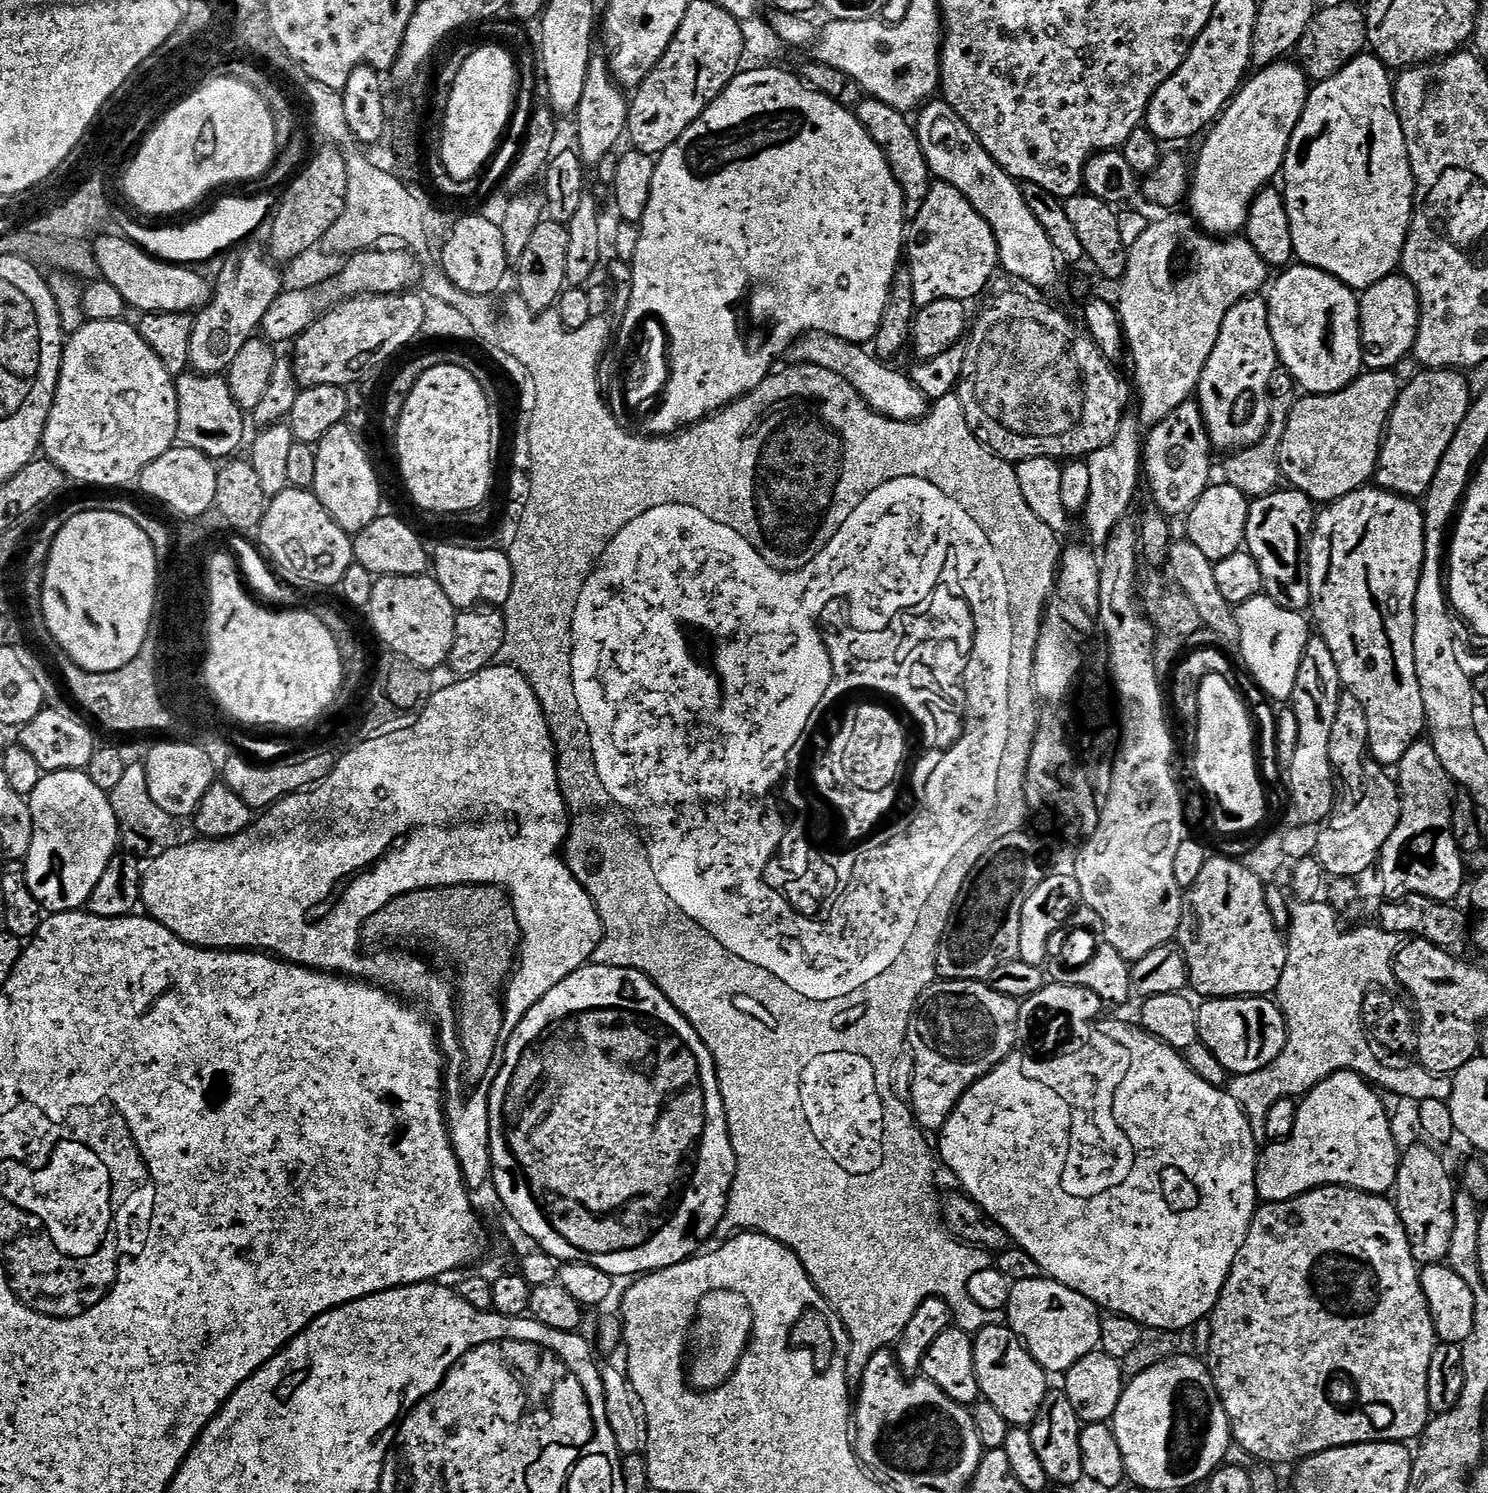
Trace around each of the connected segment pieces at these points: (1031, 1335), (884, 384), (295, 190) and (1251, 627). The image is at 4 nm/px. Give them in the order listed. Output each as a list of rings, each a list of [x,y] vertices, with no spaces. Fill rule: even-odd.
[[[1041,1278],[1011,1285],[1009,1302],[1006,1307],[1006,1324],[1024,1341],[1029,1354],[1044,1367],[1045,1372],[1063,1374],[1070,1370],[1070,1366],[1074,1366],[1074,1362],[1086,1358],[1086,1354],[1100,1348],[1101,1315],[1101,1309],[1091,1304],[1082,1294],[1062,1286],[1056,1280]]]
[[[821,332],[808,333],[788,349],[787,361],[793,364],[810,364],[833,370],[846,378],[859,396],[876,412],[891,420],[923,420],[930,411],[930,401],[912,380],[911,375],[892,369],[885,361],[876,359],[863,345],[848,343],[834,335]]]
[[[335,146],[325,147],[305,166],[304,173],[285,190],[284,201],[281,204],[279,201],[278,207],[271,217],[270,228],[272,224],[272,237],[268,240],[266,252],[277,265],[288,266],[300,254],[319,244],[326,230],[329,230],[330,226],[338,221],[339,215],[342,214],[347,204],[346,158],[343,157],[339,148]]]
[[[1263,594],[1250,598],[1250,602],[1242,602],[1235,605],[1234,609],[1238,624],[1238,634],[1240,635],[1238,649],[1240,649],[1240,656],[1244,659],[1245,666],[1248,667],[1249,674],[1252,675],[1253,682],[1270,699],[1284,700],[1280,702],[1291,701],[1294,694],[1294,682],[1298,682],[1298,666],[1302,666],[1302,654],[1306,650],[1310,639],[1309,621],[1301,613],[1294,610],[1286,610],[1282,606],[1278,606],[1278,602],[1274,602],[1269,596]]]

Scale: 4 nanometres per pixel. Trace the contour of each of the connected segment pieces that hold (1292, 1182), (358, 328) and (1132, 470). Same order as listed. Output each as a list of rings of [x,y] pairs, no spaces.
[[[1335,1072],[1332,1076],[1328,1076],[1322,1082],[1318,1082],[1318,1086],[1314,1086],[1308,1091],[1308,1095],[1299,1101],[1296,1110],[1296,1121],[1294,1122],[1294,1130],[1284,1140],[1277,1140],[1269,1143],[1268,1149],[1259,1153],[1256,1161],[1256,1194],[1261,1201],[1277,1204],[1283,1200],[1289,1200],[1295,1196],[1301,1196],[1303,1192],[1311,1192],[1314,1188],[1327,1188],[1335,1186],[1338,1188],[1353,1188],[1359,1192],[1371,1192],[1373,1194],[1388,1194],[1395,1189],[1396,1175],[1398,1174],[1398,1166],[1400,1165],[1401,1149],[1396,1149],[1396,1136],[1392,1133],[1392,1124],[1388,1121],[1388,1112],[1384,1109],[1384,1104],[1380,1101],[1381,1093],[1377,1091],[1373,1085],[1369,1084],[1363,1076],[1356,1072]]]
[[[407,290],[400,293],[390,293],[388,295],[364,295],[347,299],[343,304],[338,305],[336,308],[332,308],[319,319],[313,321],[310,327],[295,339],[294,347],[296,347],[296,349],[294,349],[293,352],[290,352],[293,374],[296,376],[296,381],[299,384],[299,387],[303,389],[310,388],[312,386],[347,386],[350,384],[355,384],[361,379],[359,376],[362,375],[367,368],[372,368],[375,364],[380,364],[383,360],[390,359],[395,352],[402,351],[403,348],[415,338],[416,335],[419,337],[424,331],[428,304],[426,303],[423,295],[418,294],[418,296],[415,296],[414,292],[415,291]]]
[[[1125,415],[1120,423],[1118,434],[1111,444],[1102,446],[1102,450],[1093,452],[1090,457],[1092,481],[1090,482],[1090,498],[1084,508],[1082,519],[1088,527],[1088,536],[1096,546],[1107,544],[1119,524],[1125,523],[1128,507],[1136,496],[1136,487],[1142,484],[1142,432],[1140,424],[1132,417]]]

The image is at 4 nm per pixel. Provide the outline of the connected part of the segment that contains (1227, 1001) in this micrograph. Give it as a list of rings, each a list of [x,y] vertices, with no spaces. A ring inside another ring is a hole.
[[[1223,996],[1220,1000],[1208,998],[1199,1005],[1196,1017],[1200,1031],[1199,1043],[1210,1046],[1214,1058],[1218,1058],[1218,1062],[1222,1062],[1232,1076],[1254,1074],[1254,1070],[1270,1066],[1270,1062],[1282,1054],[1288,1041],[1288,1027],[1280,1013],[1280,1005],[1262,996]]]

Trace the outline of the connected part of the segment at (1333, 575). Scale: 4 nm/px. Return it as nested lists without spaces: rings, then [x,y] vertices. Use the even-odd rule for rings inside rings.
[[[1365,486],[1323,505],[1317,511],[1316,525],[1308,543],[1308,577],[1310,578],[1310,609],[1315,631],[1330,646],[1330,654],[1334,654],[1334,662],[1338,662],[1338,674],[1345,692],[1352,692],[1358,702],[1362,702],[1362,710],[1366,710],[1366,718],[1370,722],[1368,750],[1371,759],[1380,766],[1399,765],[1400,759],[1410,746],[1419,741],[1426,732],[1423,698],[1425,692],[1419,689],[1418,675],[1414,664],[1414,628],[1415,628],[1415,595],[1420,589],[1420,575],[1424,572],[1424,555],[1426,554],[1426,530],[1424,529],[1424,509],[1415,499],[1399,496],[1397,492],[1385,492],[1382,488]]]

